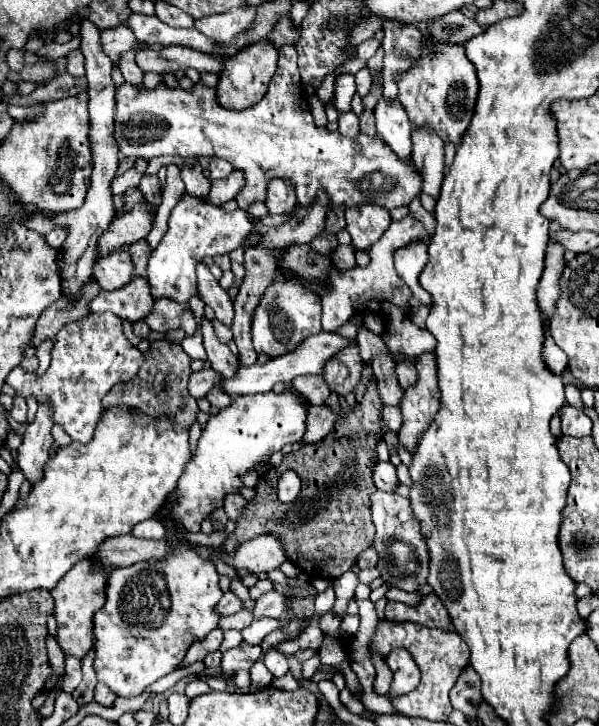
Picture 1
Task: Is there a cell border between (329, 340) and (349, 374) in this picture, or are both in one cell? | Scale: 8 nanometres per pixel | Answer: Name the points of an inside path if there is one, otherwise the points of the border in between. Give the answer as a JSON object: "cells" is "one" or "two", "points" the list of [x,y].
{"cells":"two","points":[[323,376],[326,364],[337,353],[352,348],[352,346],[357,346]]}

